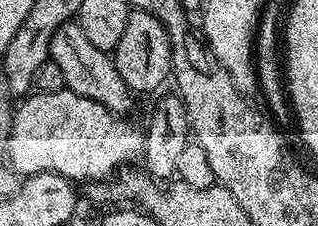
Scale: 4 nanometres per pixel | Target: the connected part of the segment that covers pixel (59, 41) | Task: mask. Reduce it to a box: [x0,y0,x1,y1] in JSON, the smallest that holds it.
[49,19,132,114]

